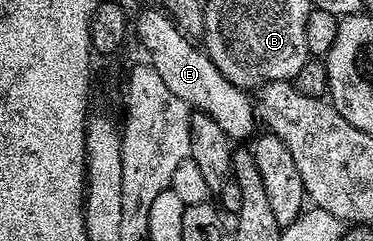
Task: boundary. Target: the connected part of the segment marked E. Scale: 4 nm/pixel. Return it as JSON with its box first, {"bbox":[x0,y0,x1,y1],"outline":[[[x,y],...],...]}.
{"bbox":[154,36,257,141],"outline":[[[187,36],[183,45],[163,45],[163,65],[154,66],[157,75],[161,75],[165,87],[173,95],[191,106],[192,110],[205,113],[216,120],[233,141],[239,141],[248,136],[249,139],[256,132],[257,111],[252,98],[251,101],[249,99],[250,94],[235,84],[229,83],[225,75],[217,71],[213,59],[209,59],[207,50],[196,44],[192,38]]]}

